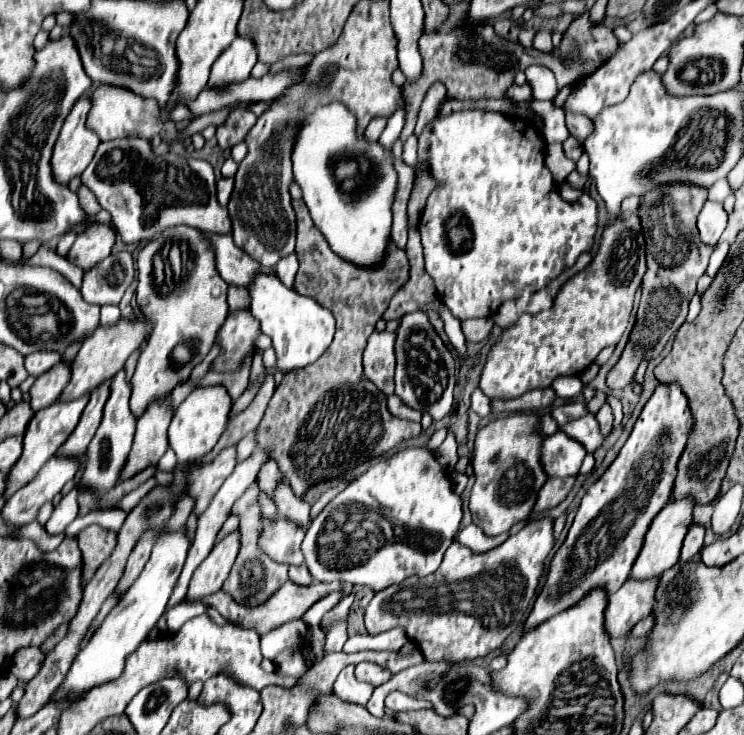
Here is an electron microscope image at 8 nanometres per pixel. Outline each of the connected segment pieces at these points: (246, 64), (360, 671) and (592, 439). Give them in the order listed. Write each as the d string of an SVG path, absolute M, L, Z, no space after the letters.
M238 36L212 64L208 86L224 86L242 82L256 64L256 46L252 40Z
M360 662L356 666L356 678L360 682L368 682L372 686L380 686L384 684L386 680L390 680L392 672L388 668L382 668L378 664L372 664L372 662Z
M586 414L582 418L576 418L576 420L570 420L568 424L564 424L560 428L566 436L570 436L572 440L578 440L586 452L594 452L596 448L602 446L602 436L598 432L598 424L596 424L596 416L594 414Z

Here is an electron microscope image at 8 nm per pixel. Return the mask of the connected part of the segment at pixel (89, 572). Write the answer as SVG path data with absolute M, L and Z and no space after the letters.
M88 526L76 534L76 540L84 556L84 582L88 582L90 576L94 576L98 564L114 550L116 532L102 530L100 526Z

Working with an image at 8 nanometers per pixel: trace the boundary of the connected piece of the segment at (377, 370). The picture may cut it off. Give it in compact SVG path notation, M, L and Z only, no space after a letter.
M372 332L364 350L364 376L384 394L394 394L394 332Z

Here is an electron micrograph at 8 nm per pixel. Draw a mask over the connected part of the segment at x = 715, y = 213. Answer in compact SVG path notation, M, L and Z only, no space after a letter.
M706 202L702 212L698 214L700 240L706 246L714 246L726 228L726 220L728 220L728 214L724 212L720 202Z

